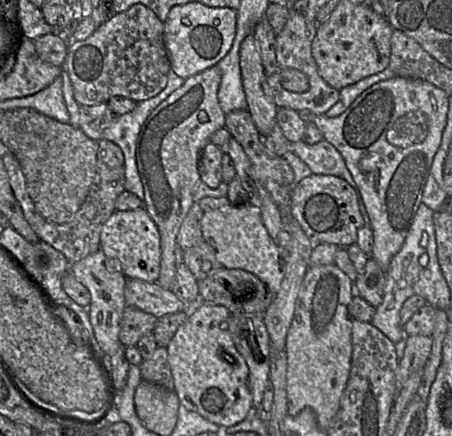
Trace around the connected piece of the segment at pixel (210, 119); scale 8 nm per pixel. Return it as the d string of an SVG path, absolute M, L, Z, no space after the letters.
M217 65L185 79L180 88L150 113L135 142L135 163L144 188L143 207L160 234L161 262L156 283L170 291L184 254L177 245L177 235L194 203L194 189L200 181L199 156L210 143L212 134L225 127L226 114L217 98L220 82L221 72Z

